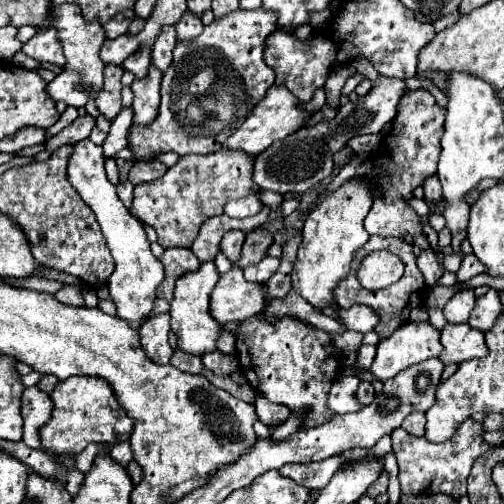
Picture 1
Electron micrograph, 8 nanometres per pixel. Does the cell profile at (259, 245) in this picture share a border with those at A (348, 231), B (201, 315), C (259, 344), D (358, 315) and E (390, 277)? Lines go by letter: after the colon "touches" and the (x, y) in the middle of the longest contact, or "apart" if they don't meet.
A: apart
B: apart
C: apart
D: apart
E: apart

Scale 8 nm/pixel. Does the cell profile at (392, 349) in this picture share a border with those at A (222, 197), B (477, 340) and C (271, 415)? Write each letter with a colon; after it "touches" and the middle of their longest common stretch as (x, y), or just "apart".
A: apart
B: touches (441, 344)
C: apart

